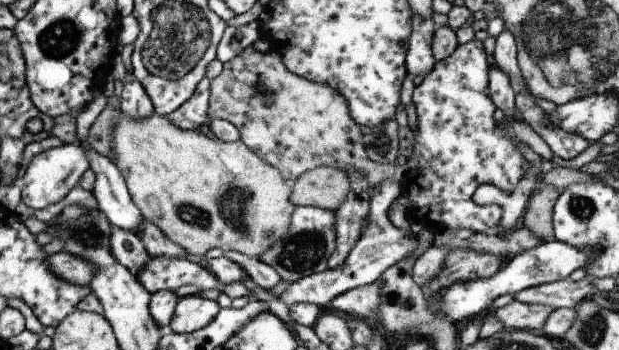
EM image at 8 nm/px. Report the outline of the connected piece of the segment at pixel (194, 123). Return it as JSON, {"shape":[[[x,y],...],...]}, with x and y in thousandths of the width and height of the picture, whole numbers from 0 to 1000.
{"shape":[[[336,223],[326,226],[313,260],[313,271],[296,294],[284,317],[271,329],[271,340],[292,363],[294,374],[317,374],[326,357],[338,346],[334,326],[338,309],[338,283],[341,274],[341,229]]]}

